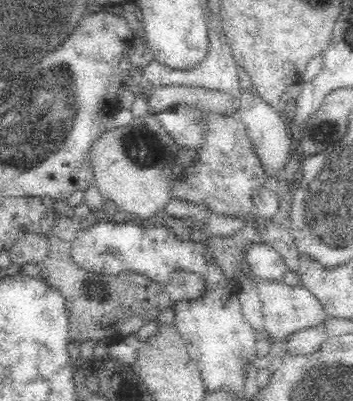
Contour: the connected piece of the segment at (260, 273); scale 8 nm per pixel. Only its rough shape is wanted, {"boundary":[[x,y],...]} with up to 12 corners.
{"boundary":[[266,243],[247,245],[250,273],[264,283],[284,282],[289,268]]}

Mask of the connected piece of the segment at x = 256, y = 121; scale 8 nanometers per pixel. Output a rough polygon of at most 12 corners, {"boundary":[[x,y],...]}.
{"boundary":[[240,86],[238,116],[269,174],[293,154],[290,124],[254,86]]}

